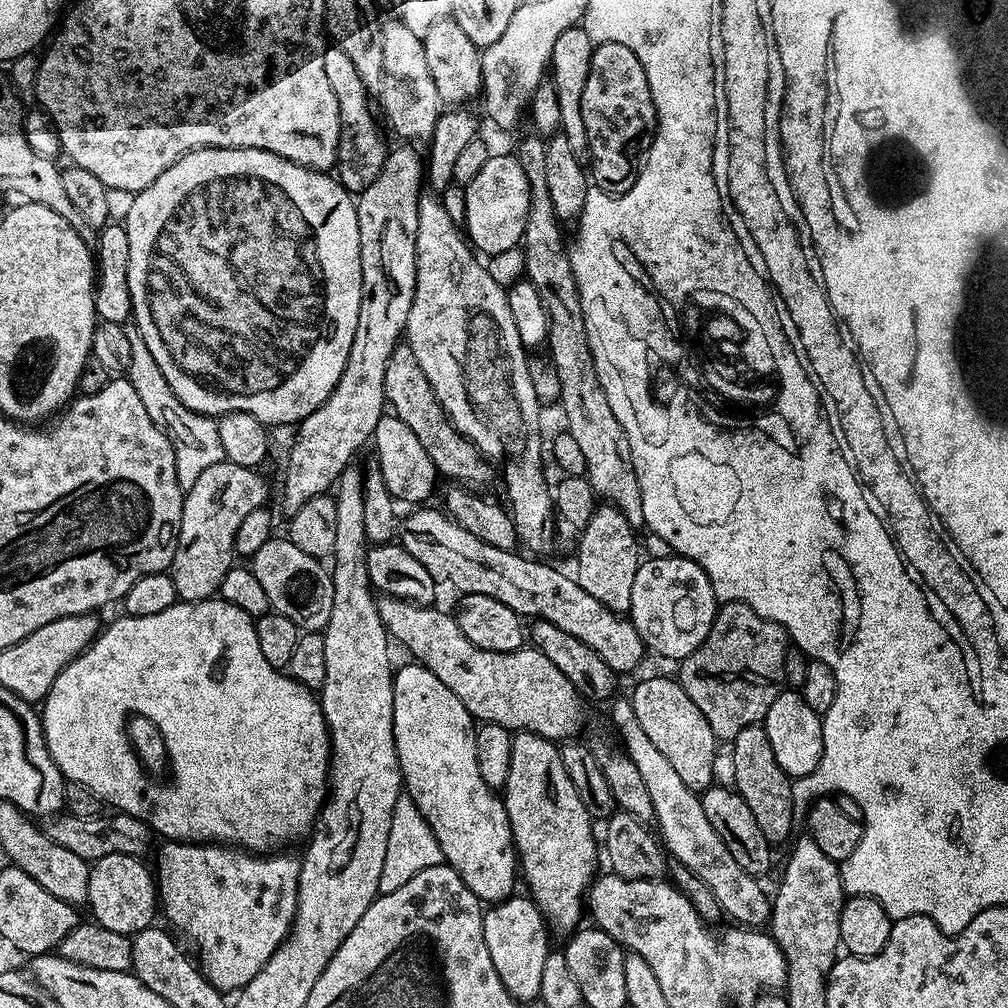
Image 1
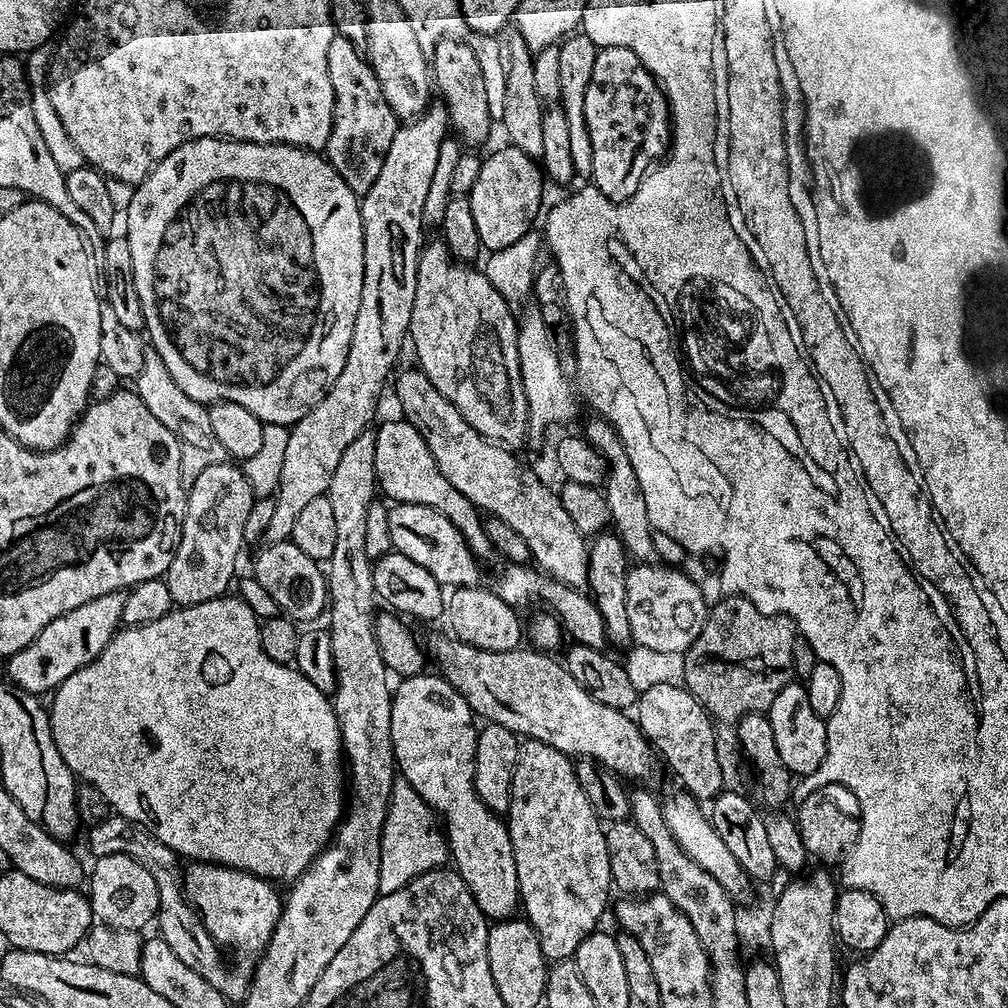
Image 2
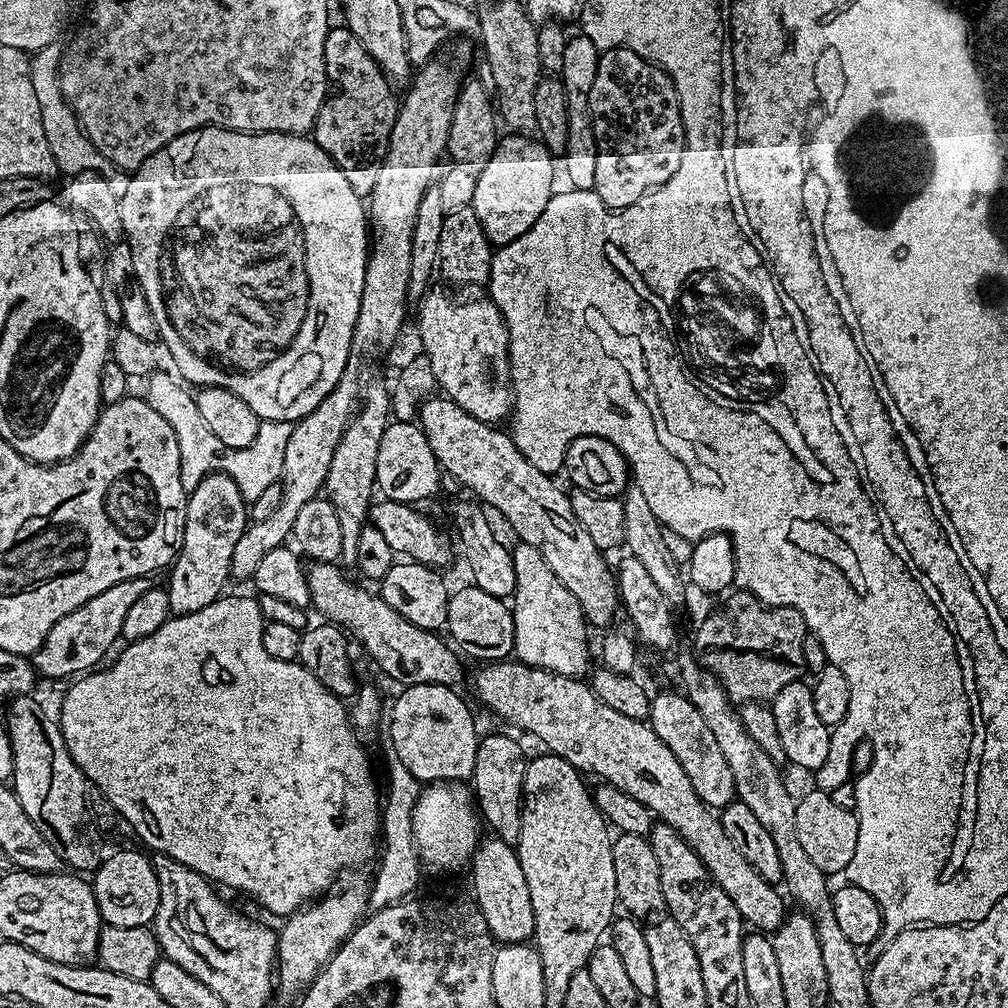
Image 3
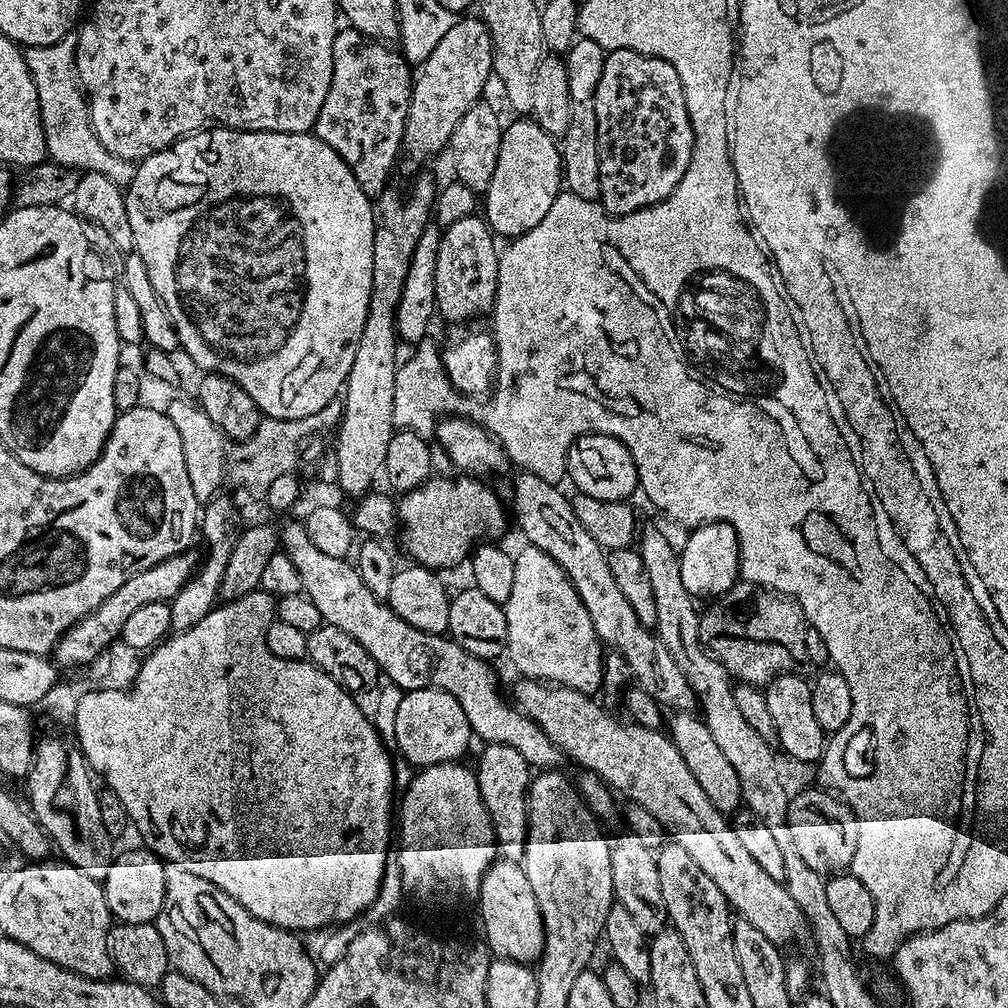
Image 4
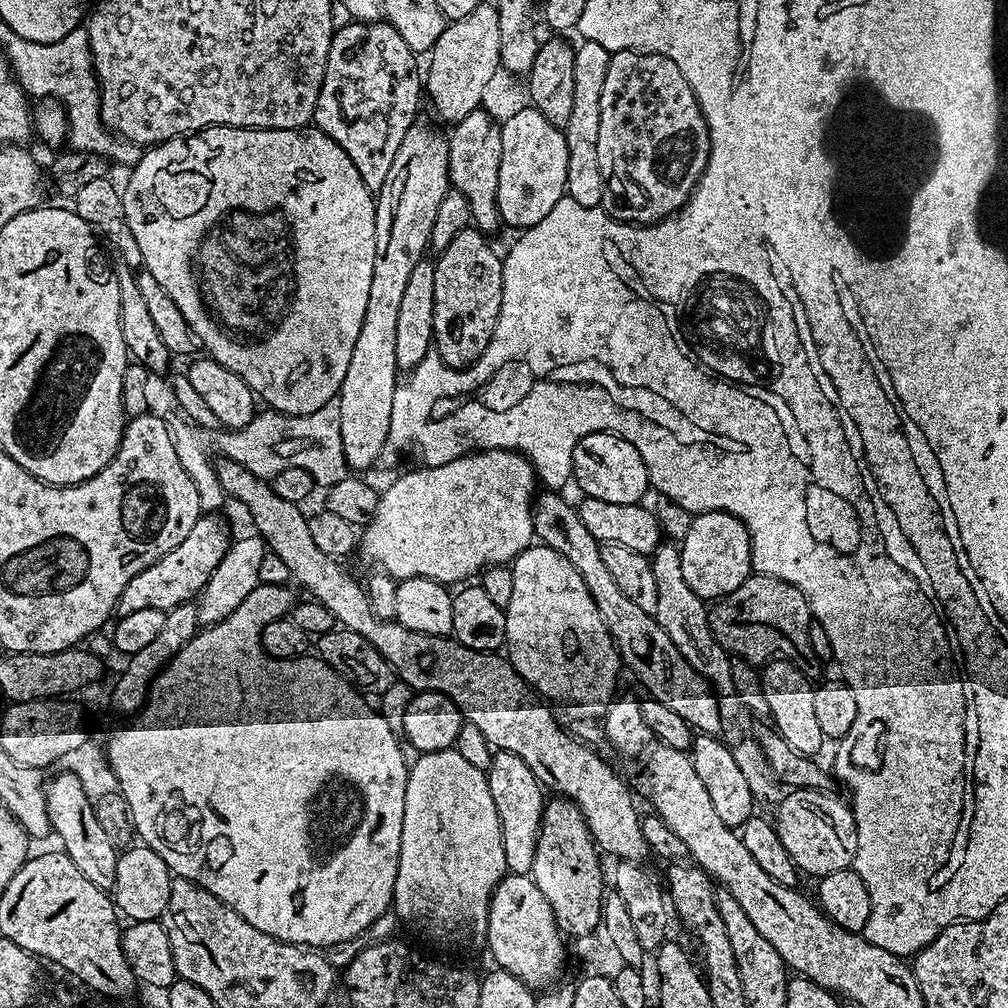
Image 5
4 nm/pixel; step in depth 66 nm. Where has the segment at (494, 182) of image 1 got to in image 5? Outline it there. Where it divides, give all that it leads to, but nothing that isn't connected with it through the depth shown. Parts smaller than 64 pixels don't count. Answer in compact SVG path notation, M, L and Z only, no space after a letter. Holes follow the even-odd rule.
M527 106L514 114L512 118L506 118L500 124L502 134L502 162L498 166L498 210L501 221L515 230L533 228L561 198L566 195L566 138L563 131L556 128L534 107Z

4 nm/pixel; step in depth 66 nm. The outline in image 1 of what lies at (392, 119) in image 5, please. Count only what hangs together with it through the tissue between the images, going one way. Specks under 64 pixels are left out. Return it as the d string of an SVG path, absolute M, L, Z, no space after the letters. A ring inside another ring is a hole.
M325 47L324 69L326 78L330 78L330 90L334 90L334 98L338 98L340 111L340 141L334 172L349 194L359 194L365 192L376 181L378 174L384 169L386 155L380 128L372 117L371 106L368 105L370 88L364 83L358 70L354 70L354 62L350 62L350 58L346 58L346 54L342 54L338 47Z

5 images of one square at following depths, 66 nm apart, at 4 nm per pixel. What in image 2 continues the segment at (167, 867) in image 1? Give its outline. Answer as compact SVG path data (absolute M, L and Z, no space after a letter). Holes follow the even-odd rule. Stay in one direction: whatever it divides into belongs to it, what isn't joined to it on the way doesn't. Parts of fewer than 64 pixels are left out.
M211 862L189 863L183 874L184 891L217 944L225 949L233 948L244 956L255 957L263 953L274 934L274 928L278 926L282 907L282 892L280 896L276 889L279 887L273 881Z

